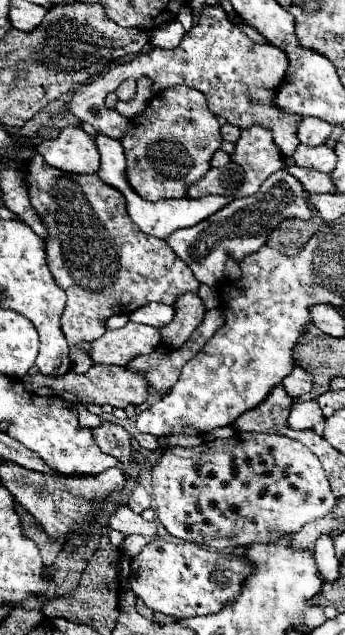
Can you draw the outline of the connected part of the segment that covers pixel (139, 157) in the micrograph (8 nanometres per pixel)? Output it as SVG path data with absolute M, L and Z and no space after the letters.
M188 86L160 90L148 108L128 122L120 138L126 154L126 178L144 200L184 198L186 188L210 170L210 158L220 148L220 124L208 110L202 92Z

